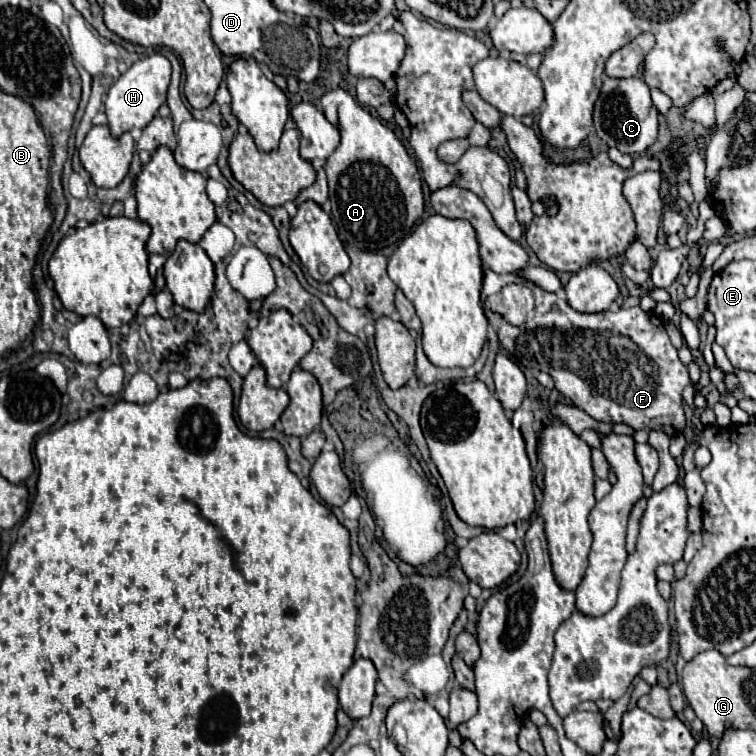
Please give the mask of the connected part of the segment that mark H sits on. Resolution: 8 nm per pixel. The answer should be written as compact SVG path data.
M163 54L147 56L135 62L121 78L109 88L105 100L105 114L109 118L109 128L113 136L121 136L131 128L145 128L167 100L167 86L171 82L171 62Z

